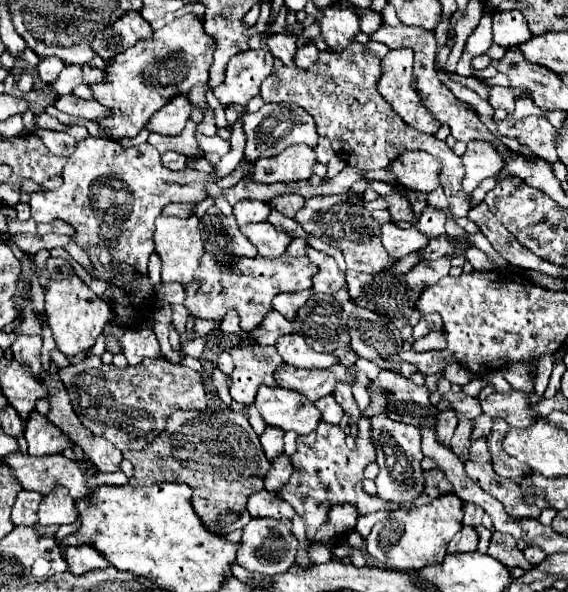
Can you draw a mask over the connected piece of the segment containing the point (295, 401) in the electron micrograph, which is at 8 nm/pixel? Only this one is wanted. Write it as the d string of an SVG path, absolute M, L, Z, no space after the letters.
M260 386L254 406L266 424L294 430L296 434L310 434L322 420L320 410L308 398L286 388Z

